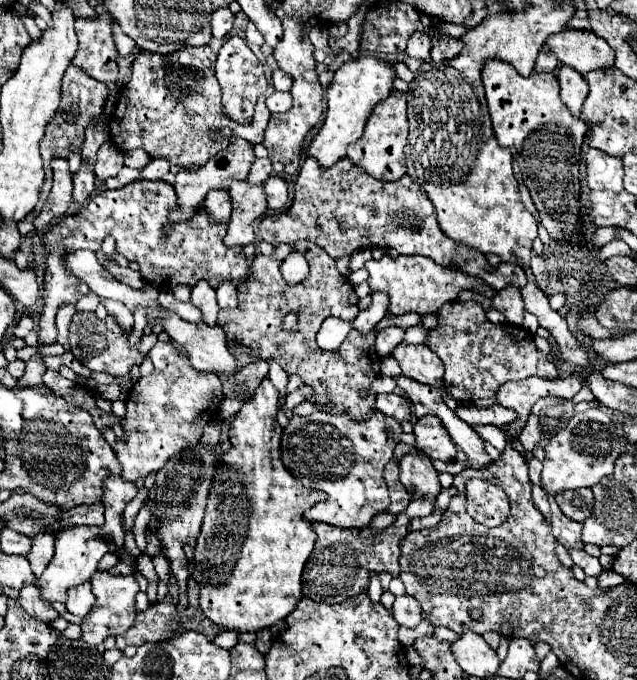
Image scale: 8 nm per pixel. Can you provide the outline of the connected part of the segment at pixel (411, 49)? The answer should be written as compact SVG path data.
M415 33L415 35L411 35L405 53L407 53L409 57L413 57L413 59L423 59L423 61L425 61L425 57L429 57L429 49L431 49L431 39L429 39L429 35L425 35L425 33Z

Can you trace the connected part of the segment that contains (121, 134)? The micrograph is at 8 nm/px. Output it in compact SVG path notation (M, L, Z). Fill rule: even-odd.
M213 37L211 43L203 47L185 47L171 55L141 51L133 61L131 81L121 89L113 121L109 123L113 143L123 153L139 147L153 159L165 157L171 165L181 167L203 167L235 137L241 137L251 145L261 143L271 117L265 101L275 89L271 84L259 97L251 125L239 125L227 119L221 113L221 87L215 79L215 61L223 43L225 37ZM209 131L217 131L217 135L209 137Z

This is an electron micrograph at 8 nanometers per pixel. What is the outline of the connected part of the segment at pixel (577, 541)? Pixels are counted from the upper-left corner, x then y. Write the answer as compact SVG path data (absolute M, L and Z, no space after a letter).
M549 497L551 503L551 511L553 511L553 535L559 543L563 543L567 549L583 549L583 541L581 541L581 523L565 517L559 509L559 505L555 503L555 499Z

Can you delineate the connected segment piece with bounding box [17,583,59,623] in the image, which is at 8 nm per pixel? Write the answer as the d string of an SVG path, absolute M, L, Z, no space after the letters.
M27 583L25 587L21 587L21 593L19 593L19 605L35 619L39 621L45 621L49 623L51 619L59 617L59 613L51 607L51 605L45 605L43 599L41 599L41 589L37 585L31 585Z

